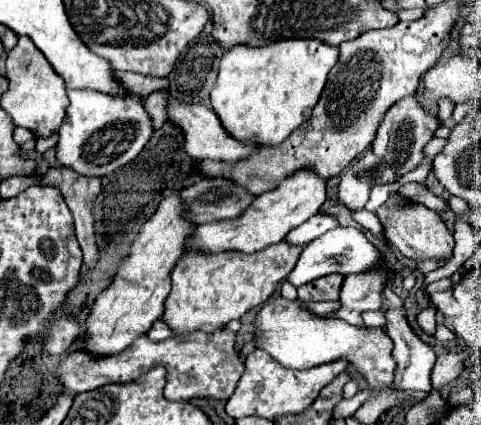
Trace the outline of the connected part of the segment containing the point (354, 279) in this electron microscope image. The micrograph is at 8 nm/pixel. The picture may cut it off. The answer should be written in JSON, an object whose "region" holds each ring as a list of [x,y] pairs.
{"region":[[[366,273],[366,275],[348,275],[342,285],[340,301],[342,309],[334,315],[352,325],[364,327],[360,313],[362,311],[378,311],[380,309],[380,293],[382,293],[382,273]]]}

